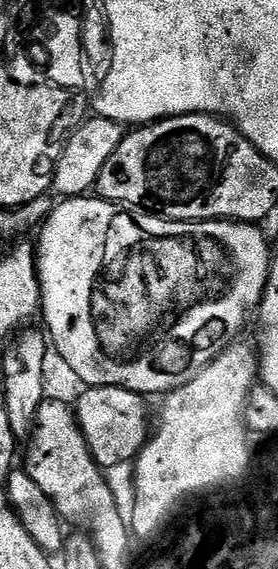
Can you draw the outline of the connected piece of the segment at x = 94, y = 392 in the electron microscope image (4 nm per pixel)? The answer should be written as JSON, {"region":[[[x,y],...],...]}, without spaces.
{"region":[[[116,386],[87,387],[82,391],[86,392],[78,396],[76,415],[92,458],[103,470],[114,468],[117,464],[129,465],[142,451],[142,445],[148,439],[145,404],[147,401],[139,393]]]}

